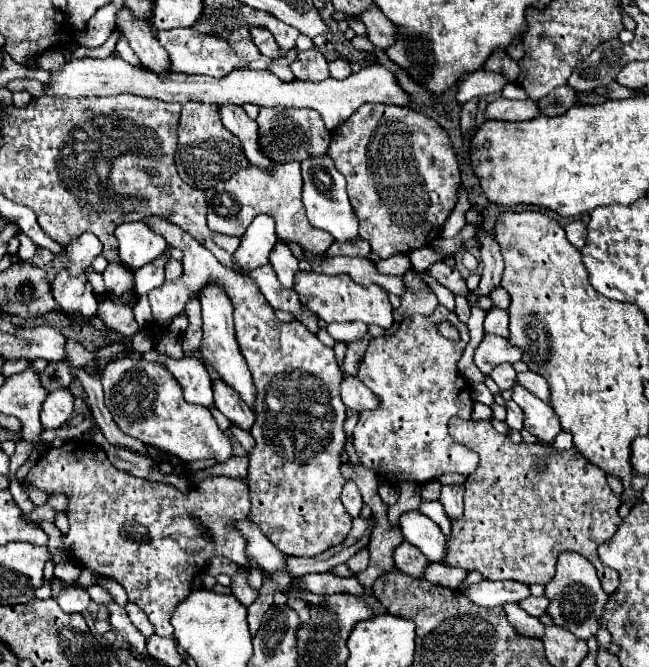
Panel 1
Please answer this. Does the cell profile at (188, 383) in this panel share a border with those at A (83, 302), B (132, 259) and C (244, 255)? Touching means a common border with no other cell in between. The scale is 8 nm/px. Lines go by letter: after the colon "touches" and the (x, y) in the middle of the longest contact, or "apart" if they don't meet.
A: apart
B: apart
C: apart

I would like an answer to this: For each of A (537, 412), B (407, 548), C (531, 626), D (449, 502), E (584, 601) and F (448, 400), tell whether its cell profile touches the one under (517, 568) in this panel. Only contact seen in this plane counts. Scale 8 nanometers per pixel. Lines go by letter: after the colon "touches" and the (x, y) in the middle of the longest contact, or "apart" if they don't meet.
A: touches (545, 443)
B: apart
C: apart
D: touches (463, 505)
E: touches (587, 560)
F: touches (462, 444)

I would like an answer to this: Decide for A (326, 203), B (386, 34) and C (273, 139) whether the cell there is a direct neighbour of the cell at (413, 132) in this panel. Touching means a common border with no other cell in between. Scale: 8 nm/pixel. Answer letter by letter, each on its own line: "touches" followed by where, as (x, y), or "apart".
A: touches (346, 191)
B: apart
C: touches (330, 142)

